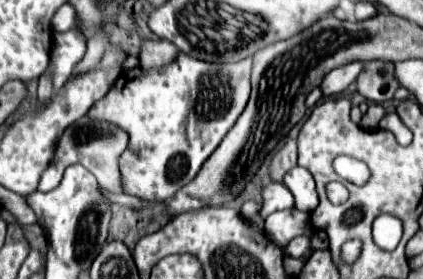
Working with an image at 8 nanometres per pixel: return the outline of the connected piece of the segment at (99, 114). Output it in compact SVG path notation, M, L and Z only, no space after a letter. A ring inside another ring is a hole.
M183 52L175 62L163 66L161 70L143 72L141 68L135 68L123 72L115 86L107 92L107 96L89 110L89 116L115 122L129 134L129 146L121 156L121 180L125 194L137 196L147 202L171 202L179 188L195 178L201 164L211 156L211 152L219 146L223 136L243 112L251 90L249 72L251 58L233 64L209 64L195 60L193 56L187 56Z

